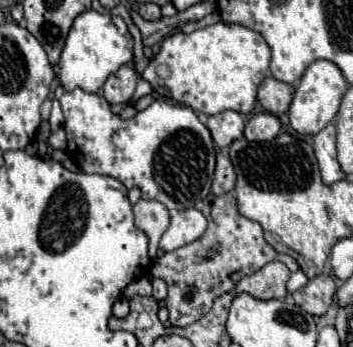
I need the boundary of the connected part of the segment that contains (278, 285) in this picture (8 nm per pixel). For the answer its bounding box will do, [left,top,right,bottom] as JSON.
[235,261,289,299]

